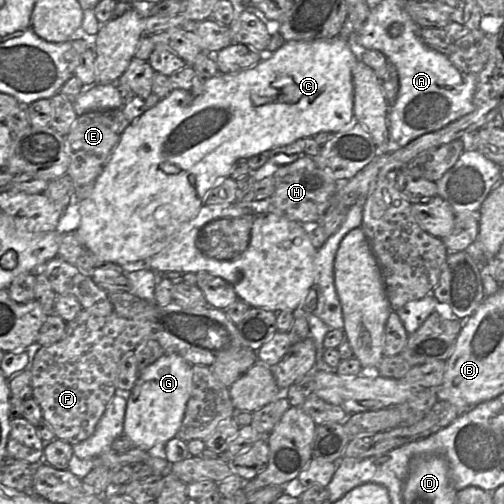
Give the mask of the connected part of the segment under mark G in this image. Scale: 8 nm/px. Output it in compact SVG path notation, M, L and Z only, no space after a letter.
M164 353L138 375L127 398L124 417L124 434L131 439L135 447L147 451L163 448L170 439L177 436L192 391L192 366L177 354Z

